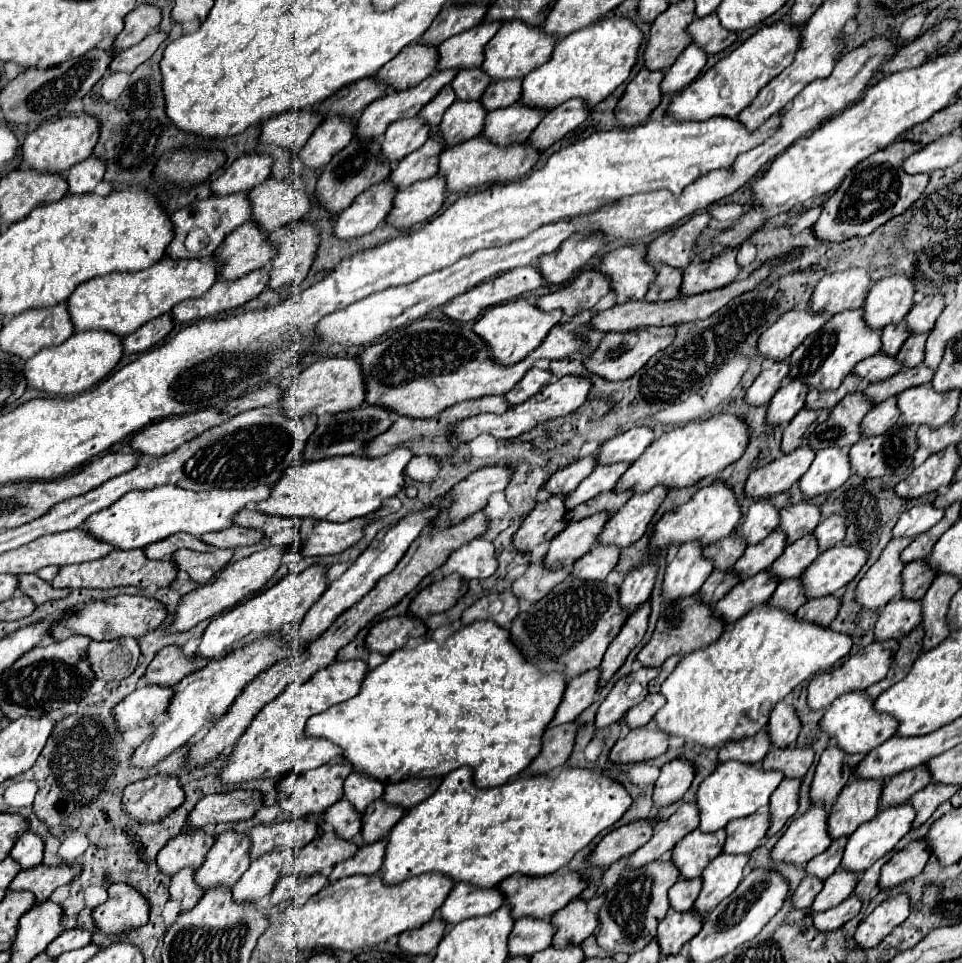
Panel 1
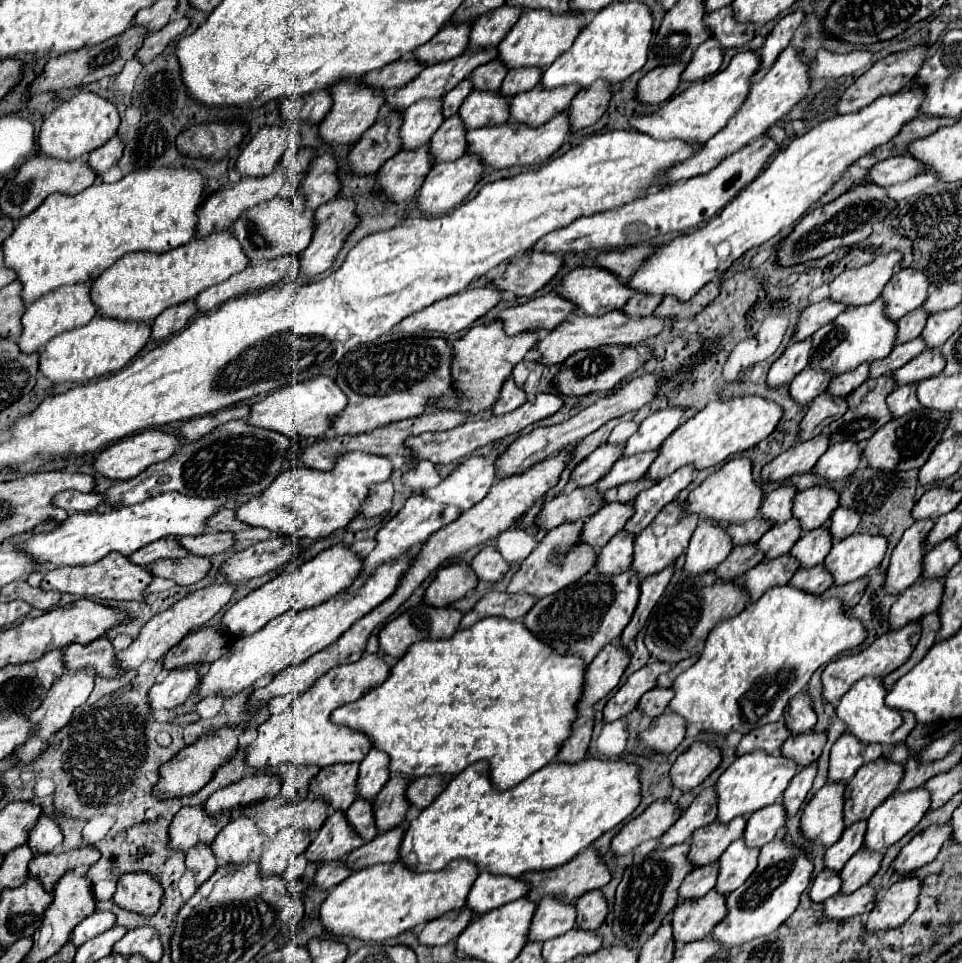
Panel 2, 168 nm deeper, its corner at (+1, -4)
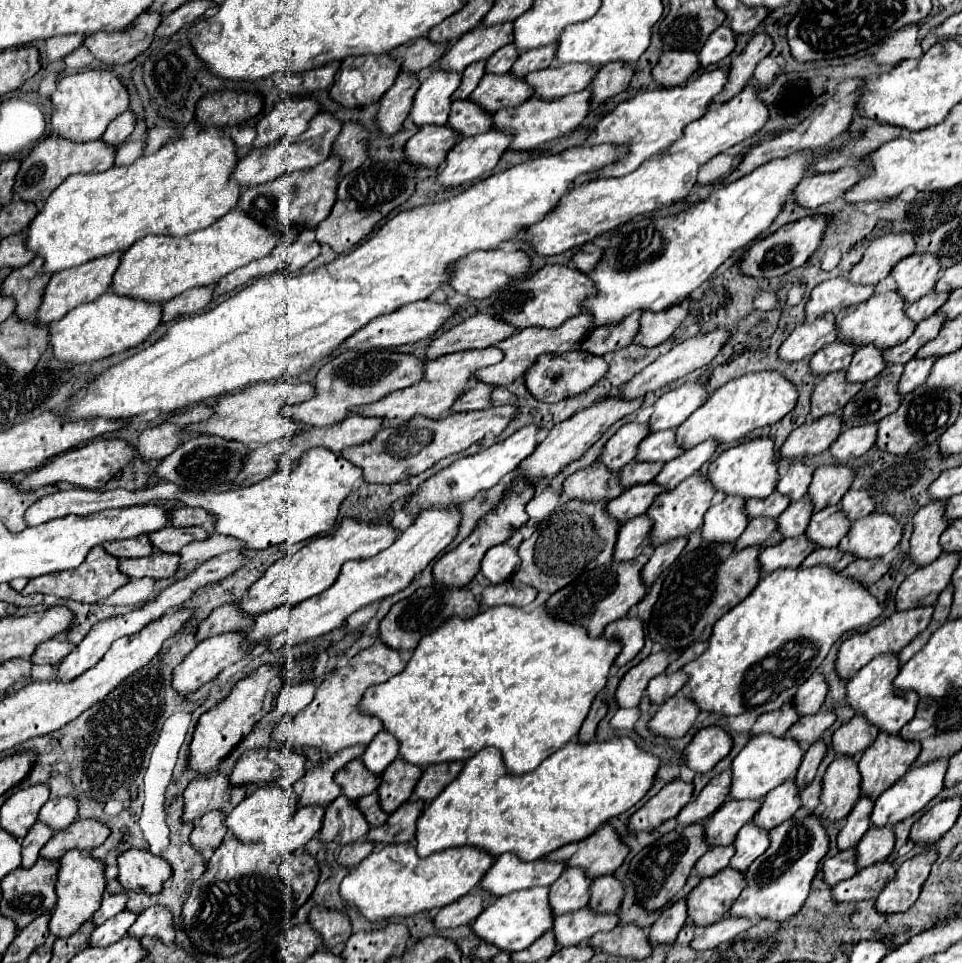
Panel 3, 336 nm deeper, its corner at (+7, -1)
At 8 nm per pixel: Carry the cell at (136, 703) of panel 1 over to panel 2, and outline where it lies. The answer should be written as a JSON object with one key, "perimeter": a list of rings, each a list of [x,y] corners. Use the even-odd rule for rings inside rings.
{"perimeter":[[[170,670],[162,682],[156,682],[148,690],[148,706],[150,710],[172,710],[196,690],[196,678],[200,678],[200,670]]]}

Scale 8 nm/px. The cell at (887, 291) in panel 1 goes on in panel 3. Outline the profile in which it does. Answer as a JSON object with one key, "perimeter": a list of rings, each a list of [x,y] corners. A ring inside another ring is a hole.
{"perimeter":[[[914,253],[902,259],[894,269],[892,277],[898,283],[898,291],[908,303],[914,303],[918,297],[930,293],[938,281],[940,263],[930,253]]]}

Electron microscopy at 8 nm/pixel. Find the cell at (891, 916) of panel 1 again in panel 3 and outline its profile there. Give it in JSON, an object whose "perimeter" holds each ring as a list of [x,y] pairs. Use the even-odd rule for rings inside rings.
{"perimeter":[[[928,847],[920,855],[904,861],[896,871],[896,877],[878,895],[876,899],[878,911],[880,913],[906,911],[918,899],[936,857],[938,857],[938,851],[934,847]]]}

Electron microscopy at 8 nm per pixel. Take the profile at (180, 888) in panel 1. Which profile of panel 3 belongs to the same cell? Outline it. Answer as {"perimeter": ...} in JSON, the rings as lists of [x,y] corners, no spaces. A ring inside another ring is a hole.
{"perimeter":[[[210,811],[204,817],[194,821],[194,831],[190,835],[190,841],[194,843],[196,851],[204,853],[204,849],[208,845],[218,847],[222,843],[222,839],[228,833],[224,819],[226,819],[226,815],[222,811]]]}

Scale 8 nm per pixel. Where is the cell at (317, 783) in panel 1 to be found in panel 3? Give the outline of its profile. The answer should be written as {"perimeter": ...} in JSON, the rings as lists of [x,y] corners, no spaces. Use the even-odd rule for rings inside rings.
{"perimeter":[[[358,759],[358,761],[350,761],[346,767],[342,767],[334,779],[338,781],[338,785],[342,787],[342,793],[350,799],[360,799],[368,793],[374,793],[380,785],[380,775],[374,775],[366,769],[366,765]]]}

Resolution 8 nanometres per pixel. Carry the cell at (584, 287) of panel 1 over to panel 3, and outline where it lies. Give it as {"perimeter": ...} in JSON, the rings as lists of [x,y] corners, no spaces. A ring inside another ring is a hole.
{"perimeter":[[[474,315],[464,319],[460,325],[450,327],[440,337],[432,339],[424,349],[422,359],[432,361],[448,353],[468,351],[468,349],[484,349],[506,337],[510,337],[516,329],[502,323],[500,319],[492,319],[492,315]]]}

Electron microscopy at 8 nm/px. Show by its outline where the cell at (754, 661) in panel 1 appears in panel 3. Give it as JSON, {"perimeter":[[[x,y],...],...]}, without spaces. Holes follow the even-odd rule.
{"perimeter":[[[828,565],[776,569],[766,573],[742,603],[718,619],[712,637],[708,639],[708,649],[682,667],[690,675],[690,681],[686,683],[688,697],[694,699],[700,709],[722,715],[740,715],[750,709],[756,709],[758,713],[774,711],[794,699],[798,687],[818,669],[830,647],[844,633],[864,629],[880,615],[882,605],[866,585],[858,583],[854,577],[840,575],[840,571],[834,571]]]}

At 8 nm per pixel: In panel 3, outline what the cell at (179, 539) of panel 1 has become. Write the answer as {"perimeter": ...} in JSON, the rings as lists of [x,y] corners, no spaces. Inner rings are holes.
{"perimeter":[[[138,535],[134,539],[120,539],[120,541],[114,541],[114,543],[104,543],[102,547],[118,559],[144,557],[144,555],[154,553],[154,547],[152,547],[148,535]]]}

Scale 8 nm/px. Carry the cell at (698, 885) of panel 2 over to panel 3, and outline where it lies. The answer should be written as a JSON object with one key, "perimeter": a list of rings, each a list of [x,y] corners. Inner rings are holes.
{"perimeter":[[[718,845],[718,847],[710,847],[696,863],[696,873],[700,877],[710,877],[716,875],[718,871],[722,871],[724,867],[728,867],[730,859],[734,855],[734,845]]]}

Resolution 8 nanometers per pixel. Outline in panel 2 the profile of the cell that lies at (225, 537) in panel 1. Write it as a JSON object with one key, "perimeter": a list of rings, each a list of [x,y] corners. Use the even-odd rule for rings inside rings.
{"perimeter":[[[208,532],[196,538],[178,538],[178,540],[194,556],[214,556],[228,552],[234,546],[234,534],[230,532]]]}

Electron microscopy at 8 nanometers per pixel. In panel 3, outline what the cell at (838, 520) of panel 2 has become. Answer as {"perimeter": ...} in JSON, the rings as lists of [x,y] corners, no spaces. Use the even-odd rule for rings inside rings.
{"perimeter":[[[848,491],[842,497],[842,511],[846,513],[846,517],[850,517],[850,521],[856,521],[864,515],[870,515],[874,511],[874,497],[868,491]]]}

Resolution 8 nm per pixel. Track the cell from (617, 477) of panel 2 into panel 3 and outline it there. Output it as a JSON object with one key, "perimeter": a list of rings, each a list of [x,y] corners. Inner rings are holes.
{"perimeter":[[[666,429],[666,431],[650,433],[650,437],[646,437],[640,443],[636,461],[650,459],[650,461],[664,461],[666,463],[666,461],[672,461],[674,457],[678,457],[682,453],[684,453],[684,449],[676,445],[676,431]]]}

